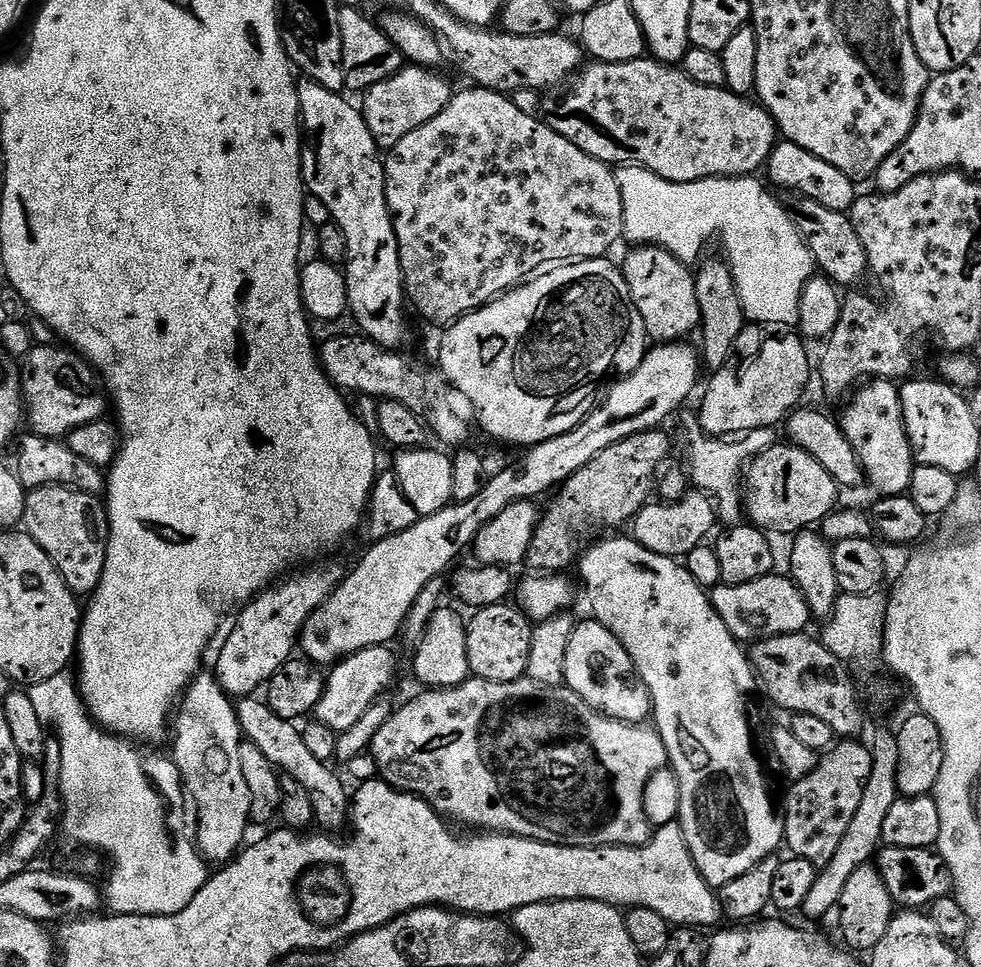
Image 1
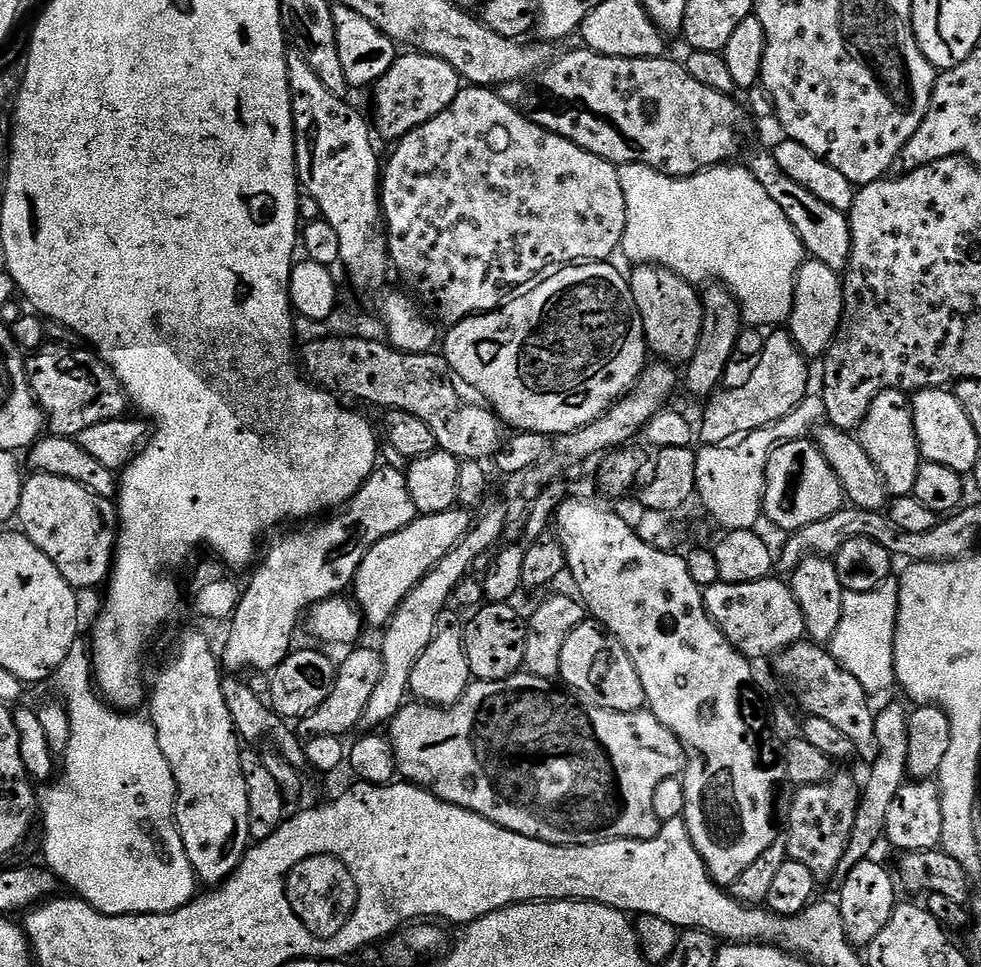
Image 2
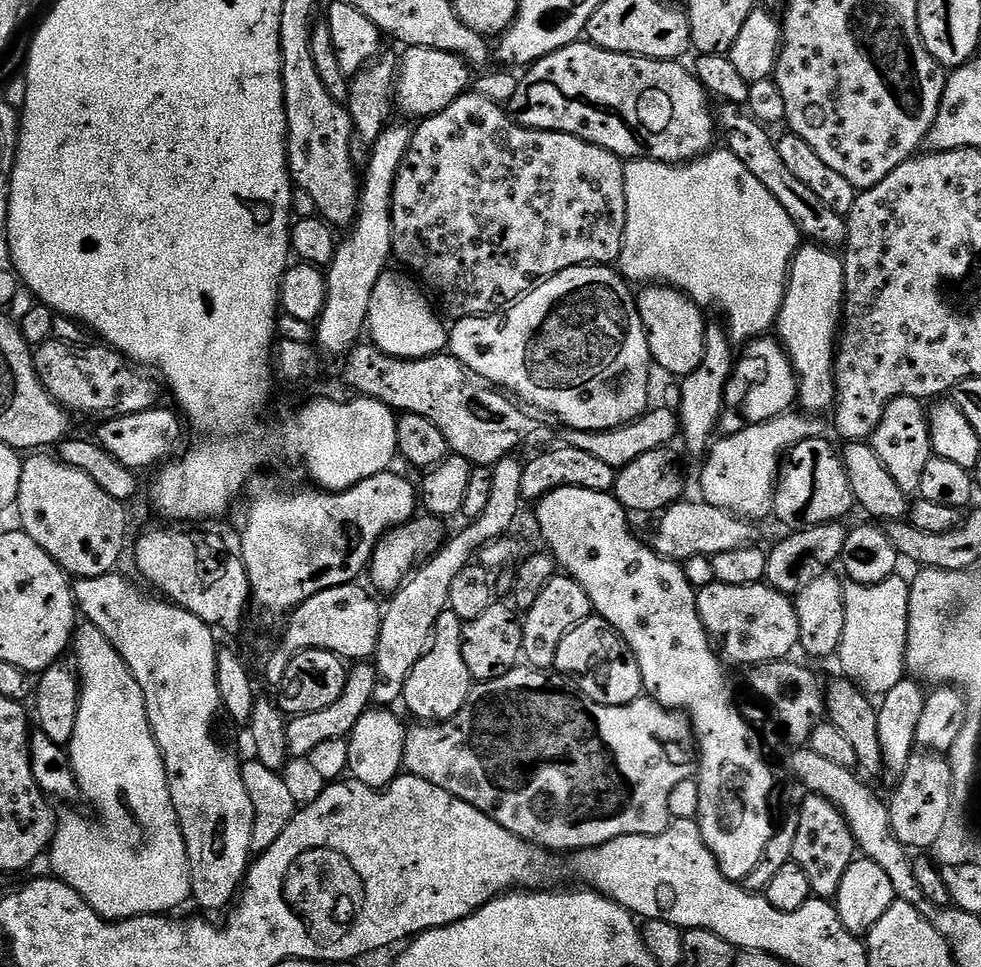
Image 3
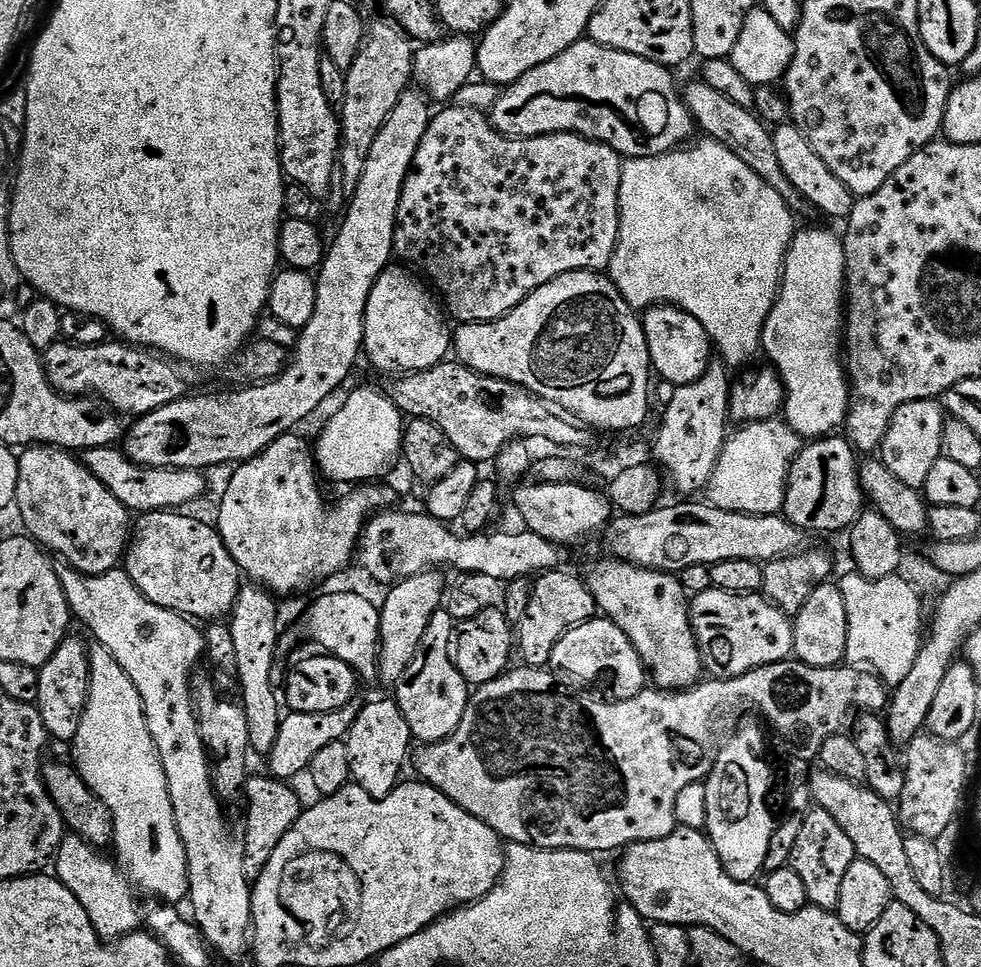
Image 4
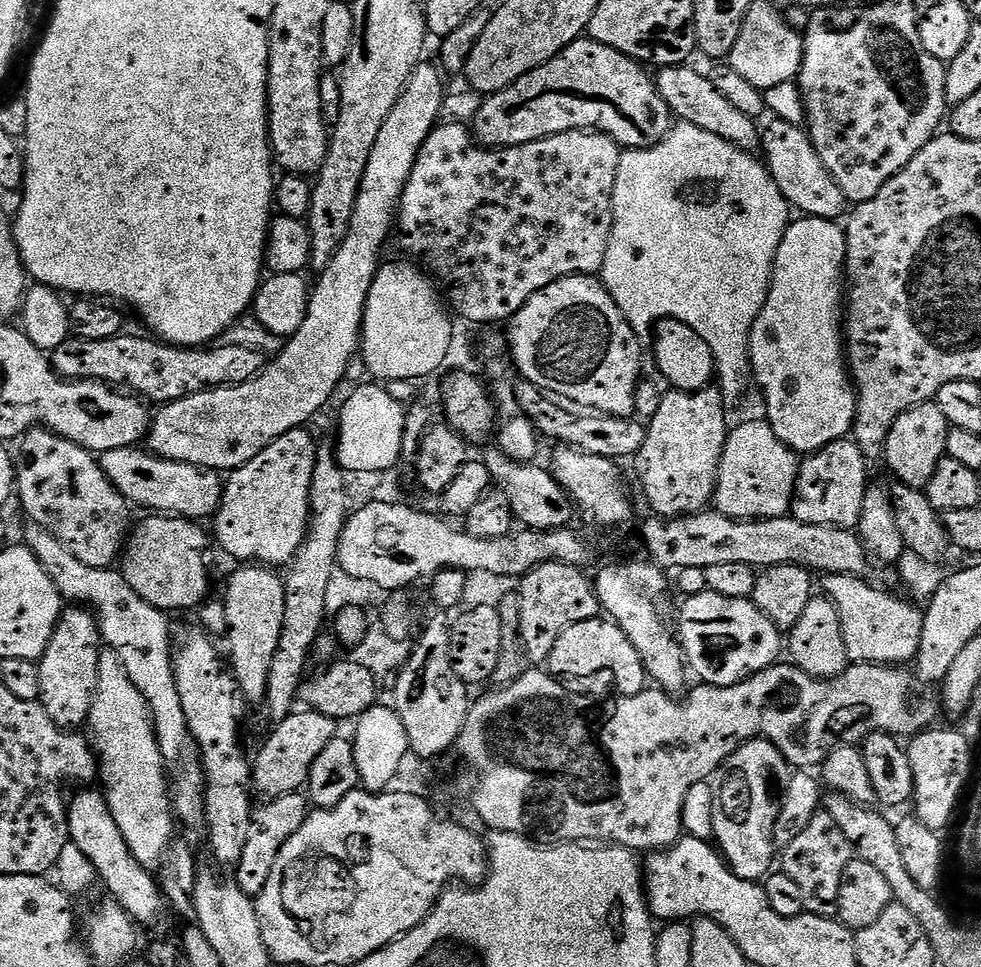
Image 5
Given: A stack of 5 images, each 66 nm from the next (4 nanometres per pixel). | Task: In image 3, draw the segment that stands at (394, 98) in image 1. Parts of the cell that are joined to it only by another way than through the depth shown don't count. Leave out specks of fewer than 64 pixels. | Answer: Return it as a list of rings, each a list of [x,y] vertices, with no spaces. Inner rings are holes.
[[[408,48],[404,57],[398,60],[396,77],[395,107],[404,116],[413,116],[419,122],[425,116],[433,116],[446,106],[450,106],[459,96],[470,88],[470,66],[461,56],[450,54],[446,50],[430,50],[429,48]]]

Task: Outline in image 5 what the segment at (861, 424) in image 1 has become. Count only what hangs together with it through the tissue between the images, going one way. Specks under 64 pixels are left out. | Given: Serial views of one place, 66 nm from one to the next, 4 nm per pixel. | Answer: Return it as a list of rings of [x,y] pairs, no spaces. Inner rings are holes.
[[[935,402],[919,404],[906,410],[890,426],[890,434],[886,438],[883,463],[888,463],[890,471],[896,475],[899,483],[911,488],[927,489],[930,478],[934,478],[934,470],[938,470],[938,462],[946,456],[946,438],[950,425],[946,422],[946,414]]]

